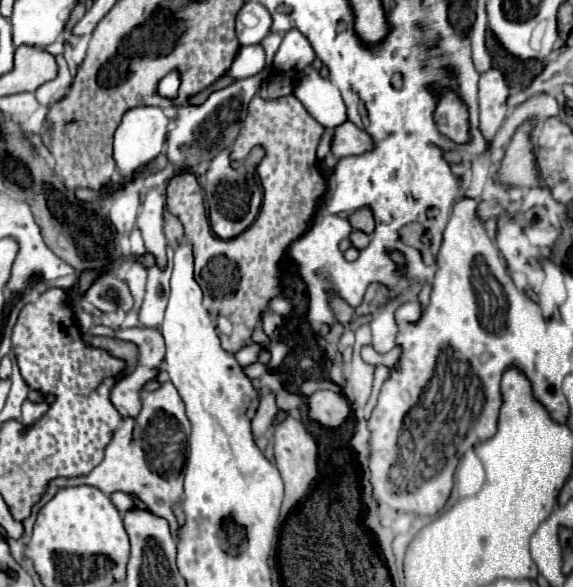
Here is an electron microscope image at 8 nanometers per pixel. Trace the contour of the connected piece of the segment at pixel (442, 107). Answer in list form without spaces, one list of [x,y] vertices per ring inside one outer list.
[[[442,90],[440,92],[440,102],[436,108],[436,124],[438,130],[450,138],[456,144],[468,142],[468,110],[464,106],[464,102],[456,96],[456,92],[452,90]]]

